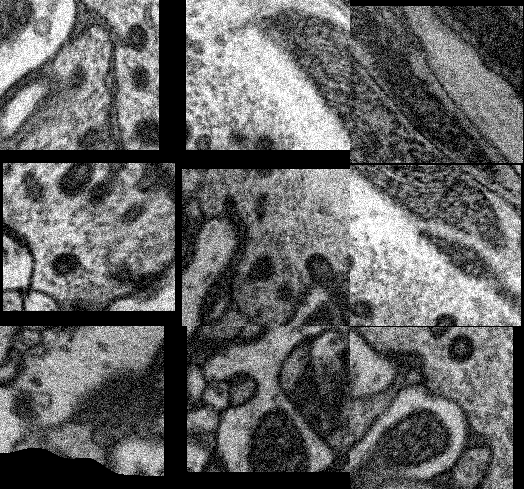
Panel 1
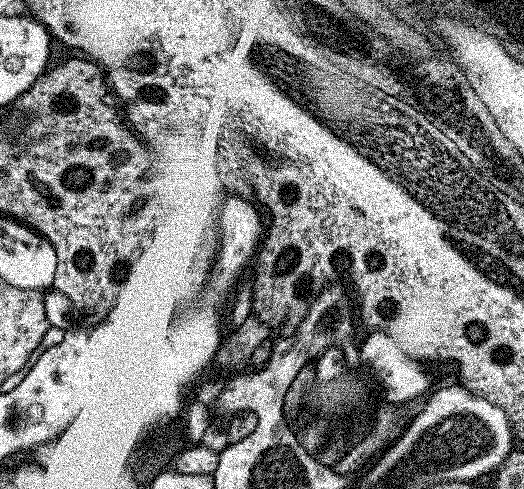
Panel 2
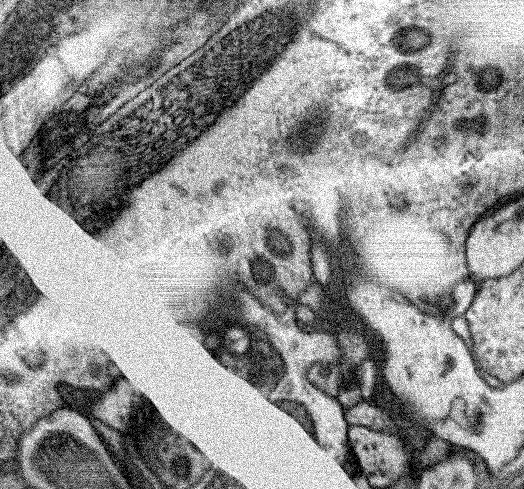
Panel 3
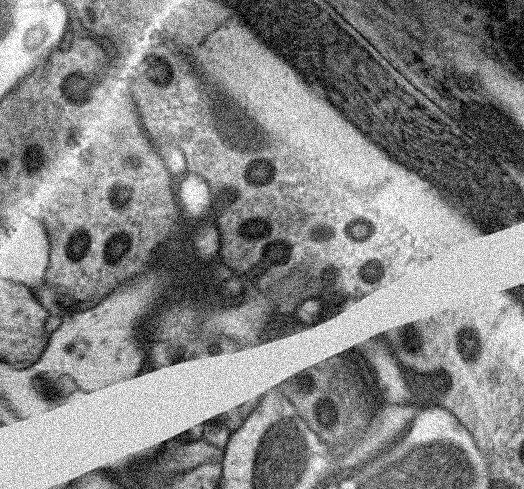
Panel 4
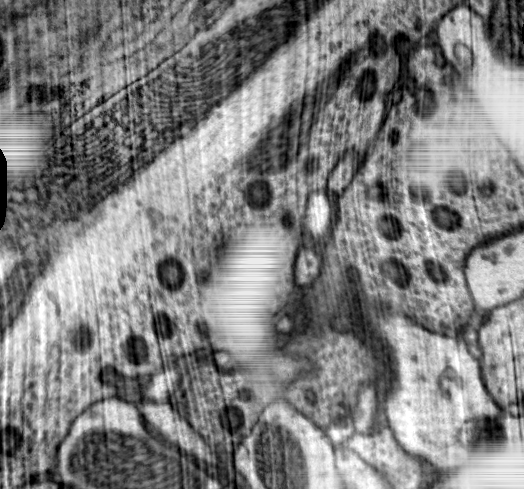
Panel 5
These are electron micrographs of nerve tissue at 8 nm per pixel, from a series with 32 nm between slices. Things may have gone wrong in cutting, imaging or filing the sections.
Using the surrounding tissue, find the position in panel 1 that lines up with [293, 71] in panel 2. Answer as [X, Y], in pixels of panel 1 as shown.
[315, 32]

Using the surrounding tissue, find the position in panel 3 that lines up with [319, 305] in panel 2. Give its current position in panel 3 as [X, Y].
[248, 292]

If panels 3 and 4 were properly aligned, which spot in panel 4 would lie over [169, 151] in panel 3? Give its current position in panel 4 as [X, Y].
[388, 144]

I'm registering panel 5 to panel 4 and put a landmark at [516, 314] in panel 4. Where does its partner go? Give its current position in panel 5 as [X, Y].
[37, 300]

